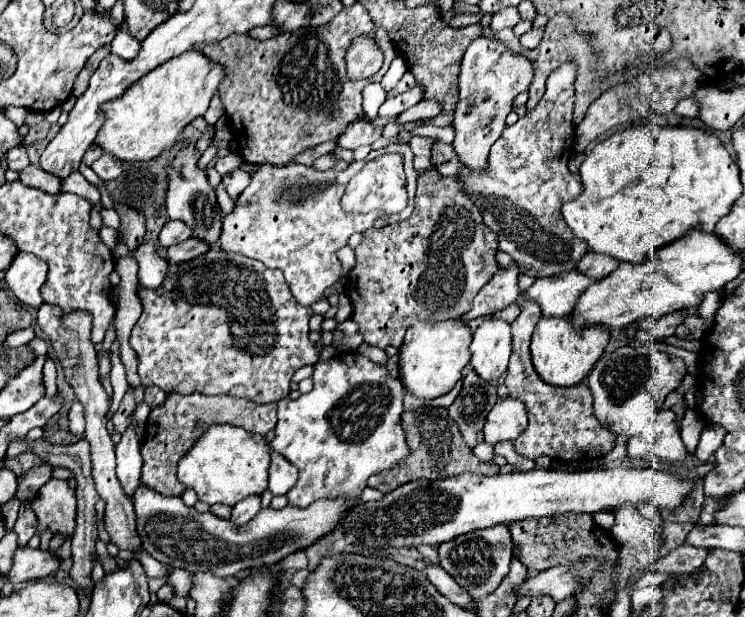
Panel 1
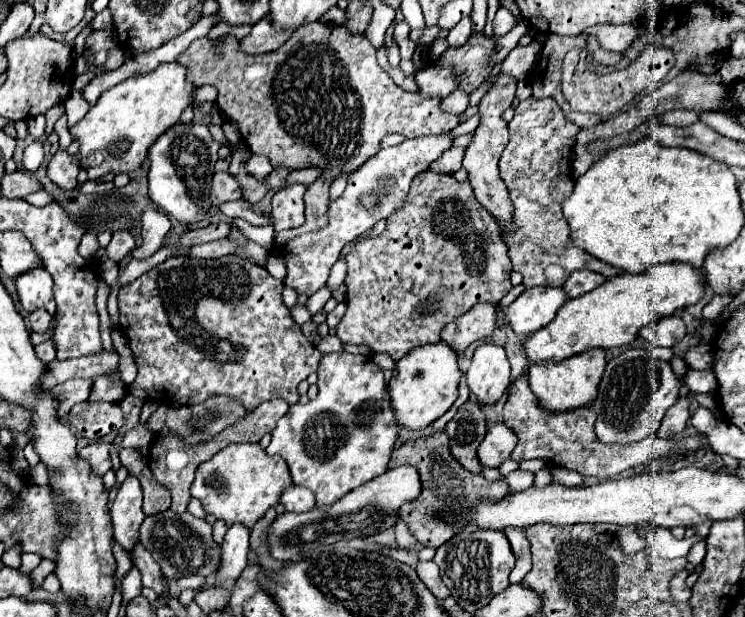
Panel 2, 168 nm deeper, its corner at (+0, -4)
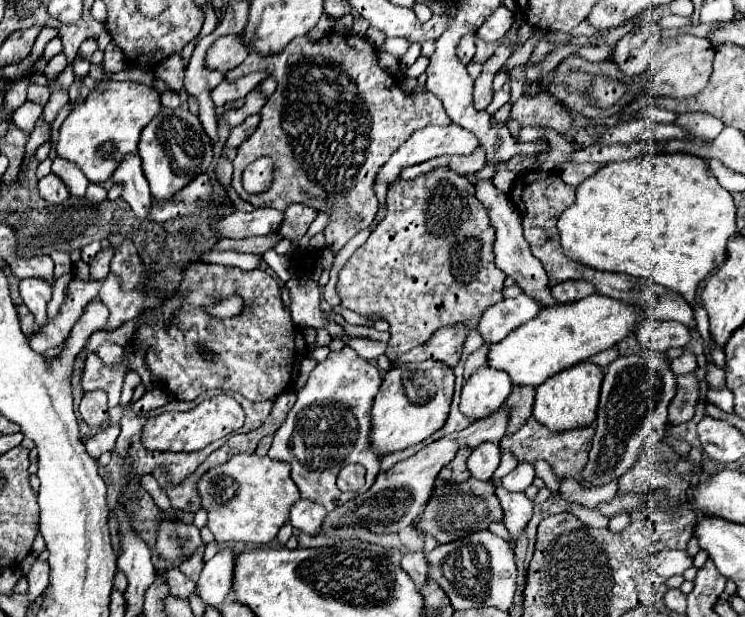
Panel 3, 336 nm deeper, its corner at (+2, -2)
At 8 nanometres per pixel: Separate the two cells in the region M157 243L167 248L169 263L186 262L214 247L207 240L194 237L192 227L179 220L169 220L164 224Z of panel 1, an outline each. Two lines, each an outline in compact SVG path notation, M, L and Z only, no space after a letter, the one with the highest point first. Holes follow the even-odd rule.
M169 220L160 230L157 243L163 247L178 245L193 237L192 227L179 220Z
M193 236L191 239L187 239L187 241L178 243L178 245L167 247L167 261L169 263L183 263L207 253L213 247L211 244L208 244L207 240Z

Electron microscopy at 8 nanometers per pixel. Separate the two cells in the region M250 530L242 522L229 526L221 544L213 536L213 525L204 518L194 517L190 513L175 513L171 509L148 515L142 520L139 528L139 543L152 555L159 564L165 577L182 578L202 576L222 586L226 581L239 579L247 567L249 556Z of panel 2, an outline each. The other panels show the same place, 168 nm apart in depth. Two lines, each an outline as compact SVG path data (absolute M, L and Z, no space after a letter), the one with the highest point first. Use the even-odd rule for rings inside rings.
M171 509L148 515L139 528L139 543L159 564L165 577L182 578L202 576L214 581L221 562L221 544L213 536L213 525L204 518L194 517L190 513L175 513Z
M242 522L229 526L228 532L221 541L220 568L214 577L216 586L239 579L240 574L247 567L247 556L251 548L250 530Z

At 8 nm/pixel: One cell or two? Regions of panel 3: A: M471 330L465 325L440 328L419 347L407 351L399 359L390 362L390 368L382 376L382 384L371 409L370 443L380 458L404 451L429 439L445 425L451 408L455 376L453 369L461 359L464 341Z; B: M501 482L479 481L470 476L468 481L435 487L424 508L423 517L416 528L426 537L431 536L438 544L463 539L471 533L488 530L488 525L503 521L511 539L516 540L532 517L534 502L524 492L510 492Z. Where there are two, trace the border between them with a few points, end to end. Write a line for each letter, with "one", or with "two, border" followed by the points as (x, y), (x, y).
A: two, border (389, 369), (401, 363), (418, 362), (426, 359), (439, 360), (452, 369)
B: two, border (495, 486), (494, 494), (501, 506), (503, 520)

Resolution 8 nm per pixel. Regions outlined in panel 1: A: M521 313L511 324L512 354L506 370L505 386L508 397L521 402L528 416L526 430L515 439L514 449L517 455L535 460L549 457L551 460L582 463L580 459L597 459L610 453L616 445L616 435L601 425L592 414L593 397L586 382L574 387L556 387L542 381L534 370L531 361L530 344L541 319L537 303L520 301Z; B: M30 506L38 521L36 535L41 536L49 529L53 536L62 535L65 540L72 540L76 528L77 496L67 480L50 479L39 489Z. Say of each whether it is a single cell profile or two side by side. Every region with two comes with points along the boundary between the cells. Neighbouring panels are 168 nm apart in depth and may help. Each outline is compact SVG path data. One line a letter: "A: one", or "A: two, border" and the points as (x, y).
A: one
B: one

